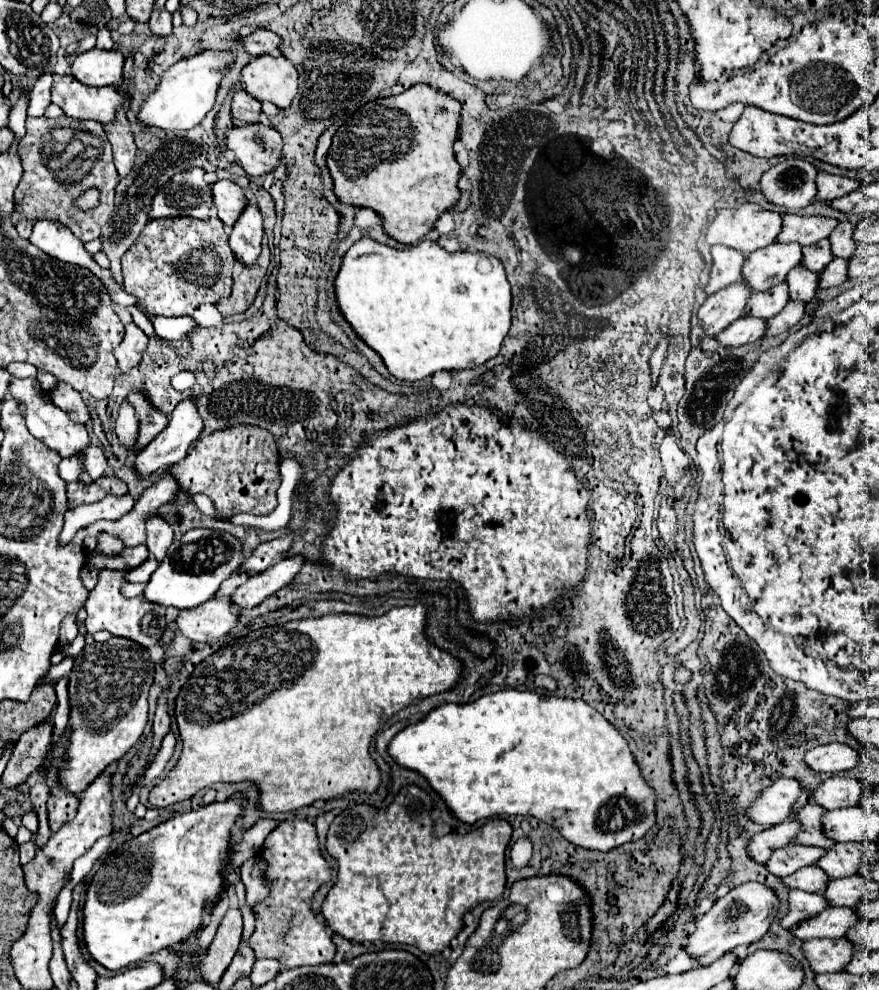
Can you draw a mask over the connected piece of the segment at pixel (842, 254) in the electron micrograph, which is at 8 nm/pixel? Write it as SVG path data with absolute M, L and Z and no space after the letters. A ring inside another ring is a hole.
M841 222L833 228L833 232L829 234L829 242L835 258L849 260L853 256L853 250L857 248L857 242L853 240L853 232L855 232L855 224L851 222Z

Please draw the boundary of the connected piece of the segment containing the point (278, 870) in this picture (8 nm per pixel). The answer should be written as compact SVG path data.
M293 818L293 820L285 820L281 822L267 838L265 844L261 846L261 850L257 852L259 860L265 860L267 870L265 870L265 882L271 886L271 892L265 900L257 902L257 906L253 906L255 912L255 930L249 938L249 948L255 952L255 958L273 958L279 960L281 964L285 964L287 968L295 968L295 966L319 966L319 964L327 964L333 962L335 956L335 946L331 942L331 936L325 930L325 924L315 920L315 914L311 912L311 900L315 890L325 884L331 876L331 860L325 858L319 850L319 842L317 842L317 832L315 826L309 824L303 818Z

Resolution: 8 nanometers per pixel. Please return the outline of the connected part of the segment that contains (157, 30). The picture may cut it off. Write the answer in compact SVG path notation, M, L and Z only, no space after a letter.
M161 8L161 10L153 10L151 18L149 18L149 28L155 36L169 36L173 26L171 26L171 14Z

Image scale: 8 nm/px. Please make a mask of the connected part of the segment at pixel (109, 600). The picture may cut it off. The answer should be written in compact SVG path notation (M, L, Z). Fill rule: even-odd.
M117 570L99 572L99 584L95 586L95 590L91 590L91 594L85 602L85 610L89 614L85 620L87 632L93 634L97 630L107 630L113 636L143 644L143 648L155 646L167 626L165 608L159 604L149 604L145 598L123 598L119 588L121 588L121 584L125 584L125 580L123 580L125 574L127 572L117 572Z

